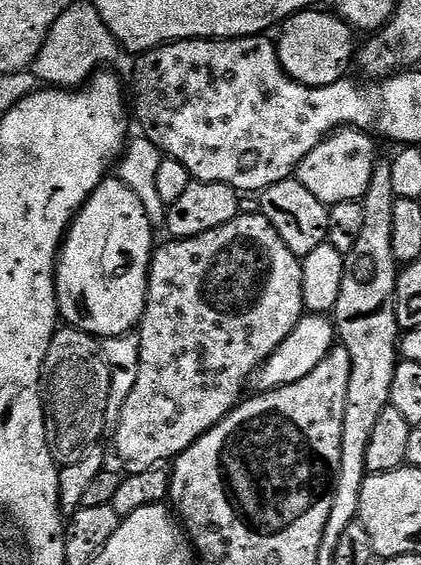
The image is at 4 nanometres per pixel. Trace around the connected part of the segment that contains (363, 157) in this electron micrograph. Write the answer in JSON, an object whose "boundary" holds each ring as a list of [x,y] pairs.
{"boundary":[[[339,127],[315,145],[307,157],[303,157],[296,169],[295,178],[307,185],[307,189],[311,189],[311,193],[315,193],[315,197],[319,197],[319,201],[326,205],[364,200],[371,185],[373,169],[379,162],[373,139],[370,132],[360,131],[357,127]]]}

